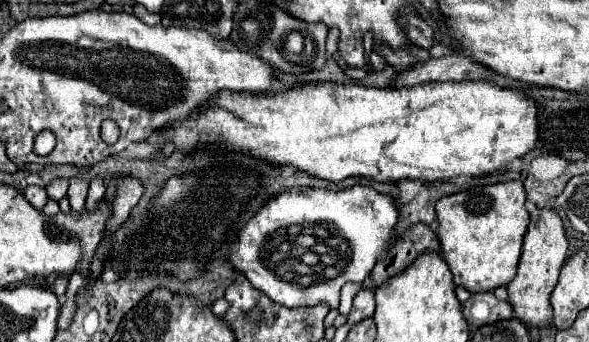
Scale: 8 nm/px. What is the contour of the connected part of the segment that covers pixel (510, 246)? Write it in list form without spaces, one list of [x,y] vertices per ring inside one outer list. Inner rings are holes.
[[[509,180],[493,186],[477,186],[465,192],[443,196],[437,204],[437,238],[441,242],[441,256],[447,262],[453,282],[469,292],[489,292],[497,286],[505,286],[517,274],[523,236],[529,226],[529,212],[525,210],[525,188],[519,180]]]

